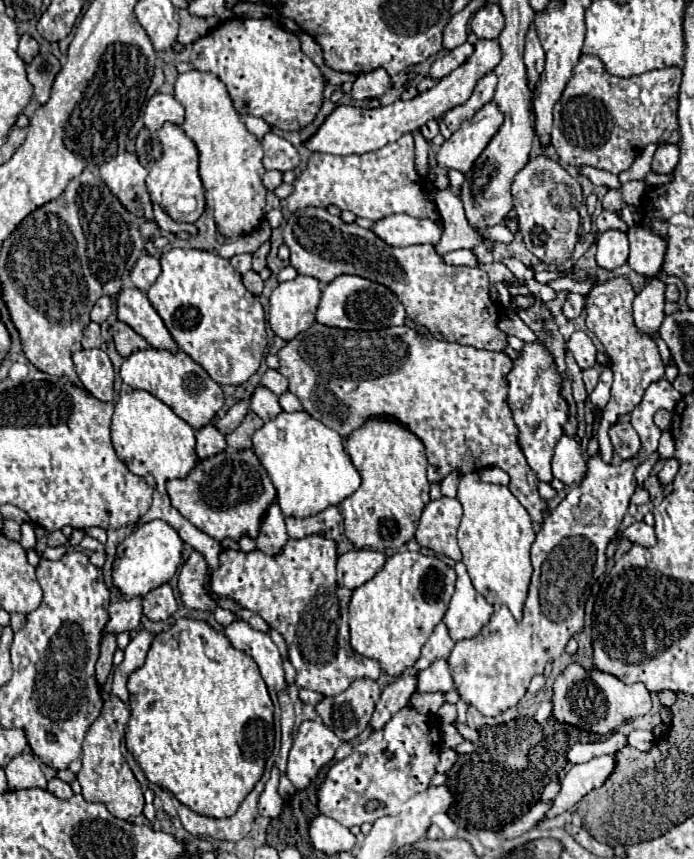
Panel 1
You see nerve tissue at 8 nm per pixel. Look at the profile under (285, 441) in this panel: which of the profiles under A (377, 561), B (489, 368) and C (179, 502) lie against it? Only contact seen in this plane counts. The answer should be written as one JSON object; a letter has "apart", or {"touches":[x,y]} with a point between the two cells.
{"A":"apart","B":{"touches":[315,417]},"C":{"touches":[267,473]}}

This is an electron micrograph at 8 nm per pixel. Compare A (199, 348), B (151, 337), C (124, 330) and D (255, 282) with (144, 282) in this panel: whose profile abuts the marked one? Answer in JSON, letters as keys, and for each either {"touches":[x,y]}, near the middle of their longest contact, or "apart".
{"A":{"touches":[159,275]},"B":{"touches":[137,288]},"C":"apart","D":"apart"}

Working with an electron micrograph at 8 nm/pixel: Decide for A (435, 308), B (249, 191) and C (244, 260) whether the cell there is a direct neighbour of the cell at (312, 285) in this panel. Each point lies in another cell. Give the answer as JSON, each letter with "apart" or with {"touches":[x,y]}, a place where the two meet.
{"A":{"touches":[311,277]},"B":"apart","C":"apart"}

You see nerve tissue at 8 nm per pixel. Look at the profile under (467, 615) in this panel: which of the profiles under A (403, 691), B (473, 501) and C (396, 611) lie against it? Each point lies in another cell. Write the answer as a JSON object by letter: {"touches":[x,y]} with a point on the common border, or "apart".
{"A":"apart","B":{"touches":[474,587]},"C":{"touches":[453,593]}}

